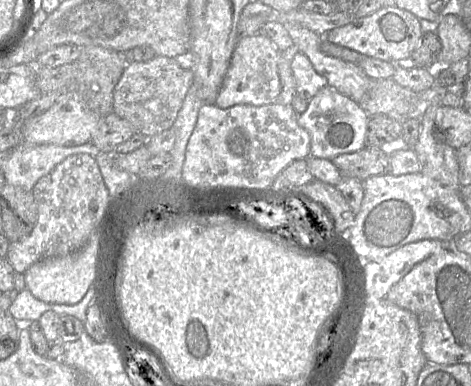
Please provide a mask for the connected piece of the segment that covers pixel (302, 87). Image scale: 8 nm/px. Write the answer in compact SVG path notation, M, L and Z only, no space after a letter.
M293 51L290 54L290 65L297 96L311 100L320 89L328 86L327 79L315 71L308 57L302 52Z

